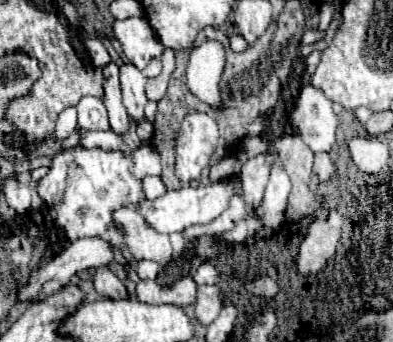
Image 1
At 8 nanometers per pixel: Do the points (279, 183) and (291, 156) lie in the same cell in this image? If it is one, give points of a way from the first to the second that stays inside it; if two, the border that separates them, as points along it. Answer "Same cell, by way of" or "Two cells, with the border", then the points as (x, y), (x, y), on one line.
Two cells, with the border (281, 165), (284, 167), (292, 183), (292, 191), (288, 198), (285, 213), (287, 224)

